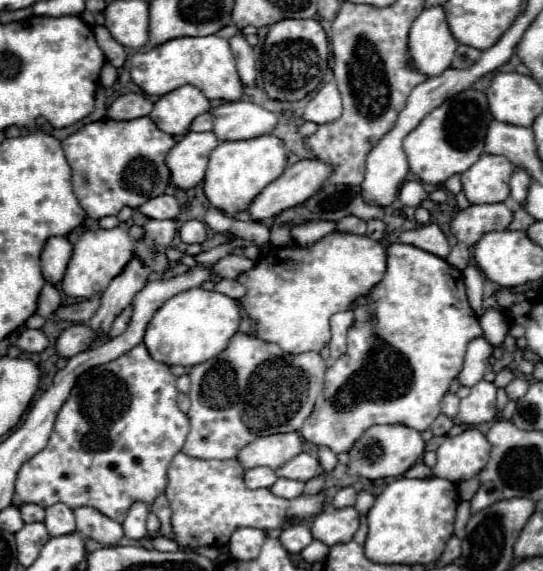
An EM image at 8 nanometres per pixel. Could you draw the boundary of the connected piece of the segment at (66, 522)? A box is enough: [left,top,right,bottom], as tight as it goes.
[43,503,75,537]

